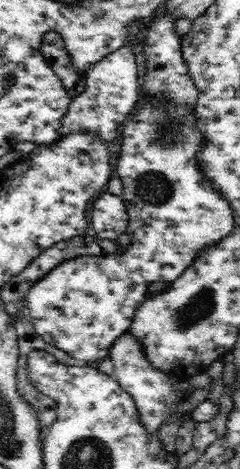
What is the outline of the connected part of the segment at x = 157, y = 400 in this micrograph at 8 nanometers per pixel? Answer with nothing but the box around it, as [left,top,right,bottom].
[109,332,185,434]

